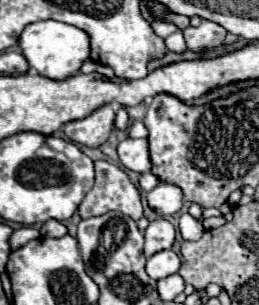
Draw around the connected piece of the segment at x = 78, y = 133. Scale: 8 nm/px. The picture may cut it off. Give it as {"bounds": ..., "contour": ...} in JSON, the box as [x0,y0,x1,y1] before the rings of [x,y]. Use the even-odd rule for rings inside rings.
{"bounds":[64,105,114,147],"contour":[[[112,105],[100,107],[86,119],[78,119],[74,123],[64,125],[64,133],[70,141],[86,145],[86,147],[100,147],[108,141],[112,129],[114,129],[114,109]]]}

